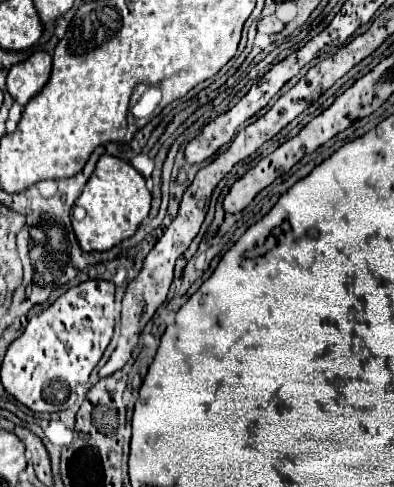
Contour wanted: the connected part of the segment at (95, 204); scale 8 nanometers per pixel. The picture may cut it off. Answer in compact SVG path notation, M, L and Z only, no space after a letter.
M102 155L82 195L76 199L76 205L84 207L88 213L86 219L72 221L82 251L108 251L120 241L132 237L150 211L150 199L152 197L146 189L144 177L128 161L122 161L112 155Z

